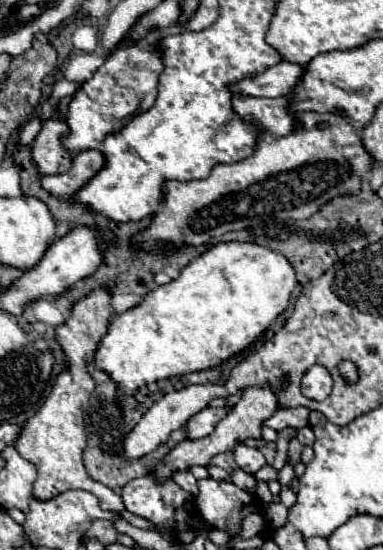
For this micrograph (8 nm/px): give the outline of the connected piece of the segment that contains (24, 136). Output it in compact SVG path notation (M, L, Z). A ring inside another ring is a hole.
M38 117L30 119L30 121L28 121L28 123L20 129L20 135L18 135L18 145L30 145L30 143L34 141L34 137L38 135L40 127L42 127L42 123L40 123L40 119L38 119Z

